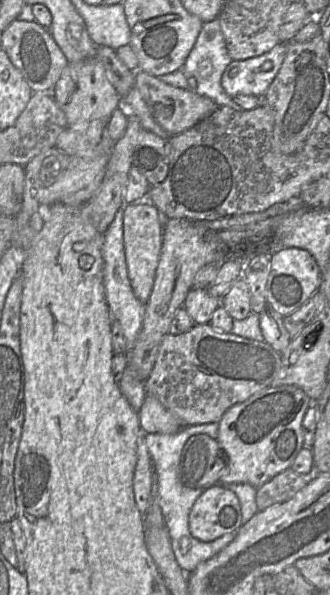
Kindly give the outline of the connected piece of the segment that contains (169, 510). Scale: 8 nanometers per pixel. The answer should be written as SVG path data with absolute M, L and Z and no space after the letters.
M212 422L186 426L172 434L144 434L145 443L152 459L155 478L158 482L158 502L163 514L164 524L170 535L175 559L180 568L186 573L191 573L199 564L217 555L236 536L236 532L232 532L211 542L202 542L192 536L189 530L189 514L196 499L204 489L186 488L181 485L177 476L181 452L187 440L197 434L206 434L217 439L218 427L217 422Z

